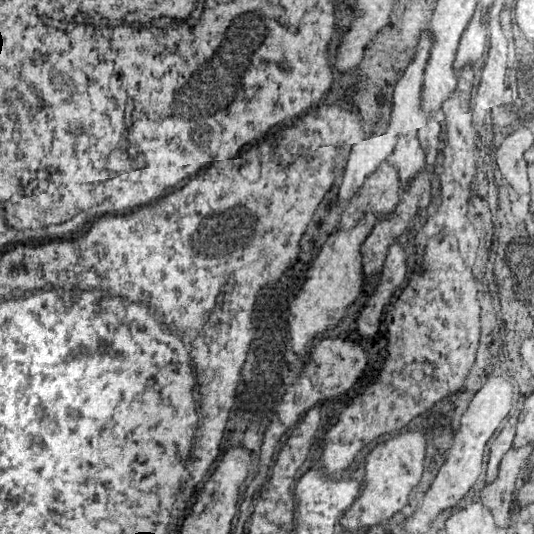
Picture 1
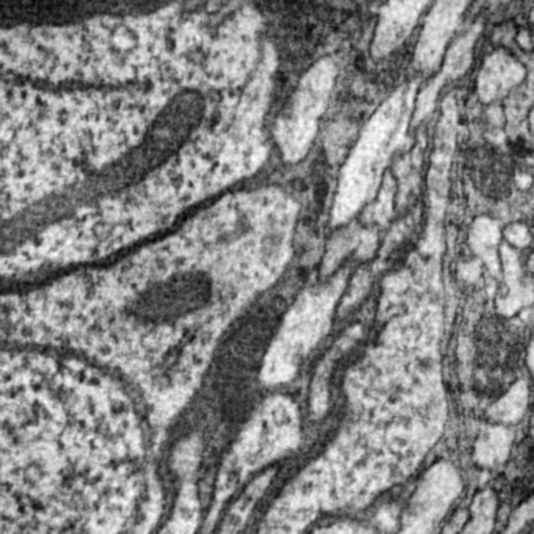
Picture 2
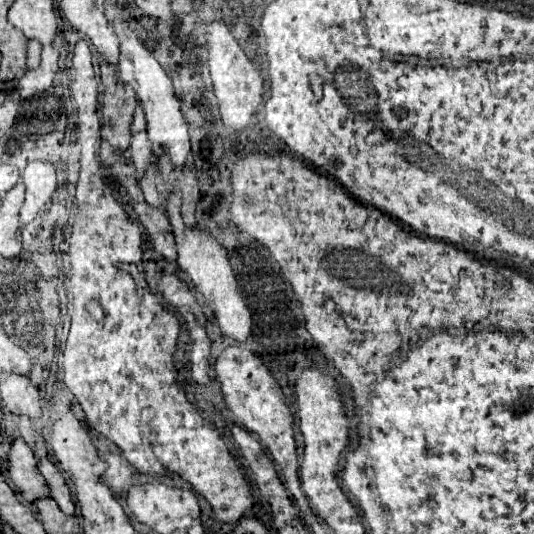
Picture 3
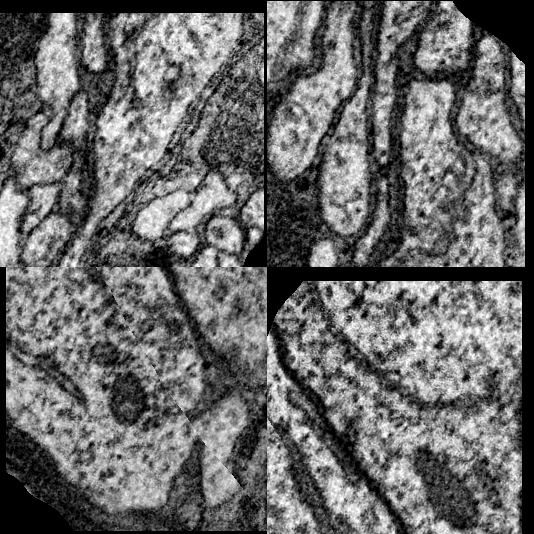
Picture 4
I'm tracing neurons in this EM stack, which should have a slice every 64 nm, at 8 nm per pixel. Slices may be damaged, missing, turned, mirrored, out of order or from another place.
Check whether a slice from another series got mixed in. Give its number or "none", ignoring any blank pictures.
none

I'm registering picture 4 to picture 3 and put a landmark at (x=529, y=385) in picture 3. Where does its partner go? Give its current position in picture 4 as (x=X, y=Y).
(x=379, y=317)

